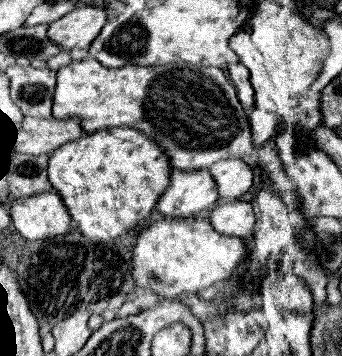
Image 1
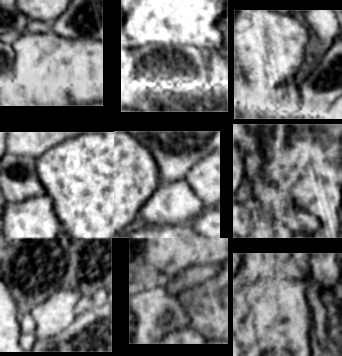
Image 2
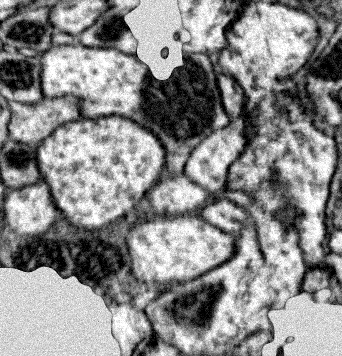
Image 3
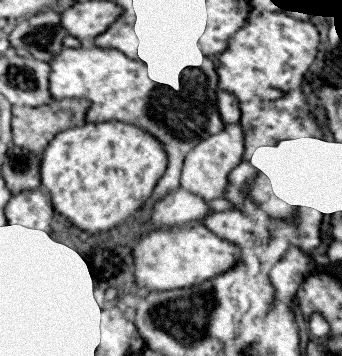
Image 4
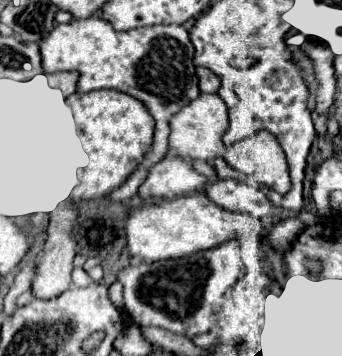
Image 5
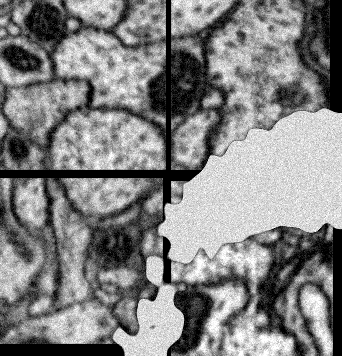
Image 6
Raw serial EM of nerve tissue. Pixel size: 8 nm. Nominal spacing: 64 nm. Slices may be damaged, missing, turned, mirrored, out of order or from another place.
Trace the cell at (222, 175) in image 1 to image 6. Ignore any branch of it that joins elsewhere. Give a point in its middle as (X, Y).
(190, 139)

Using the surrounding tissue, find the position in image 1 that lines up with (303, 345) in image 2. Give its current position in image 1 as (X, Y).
(310, 342)

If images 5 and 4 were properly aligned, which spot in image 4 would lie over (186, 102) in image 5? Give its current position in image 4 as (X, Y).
(200, 134)

